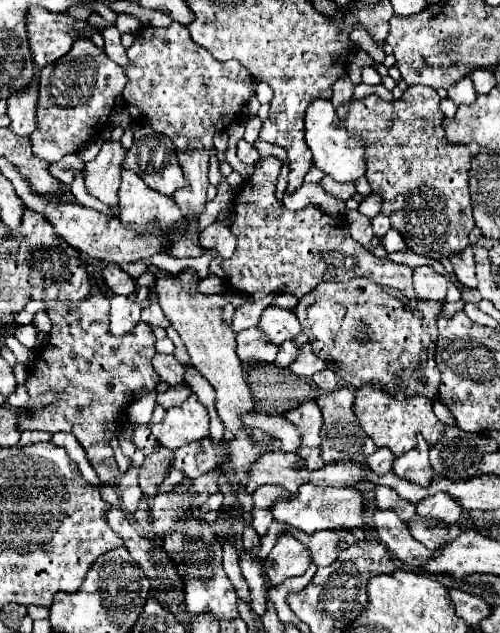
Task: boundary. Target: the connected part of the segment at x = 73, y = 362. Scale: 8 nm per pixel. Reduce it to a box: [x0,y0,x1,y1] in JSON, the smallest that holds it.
[20,293,160,485]

